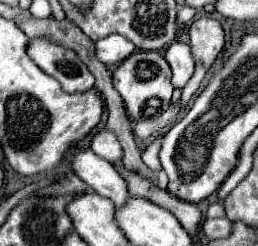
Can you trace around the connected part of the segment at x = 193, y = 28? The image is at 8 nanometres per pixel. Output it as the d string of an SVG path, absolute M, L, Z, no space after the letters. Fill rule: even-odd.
M210 16L194 20L190 24L190 46L194 60L210 68L224 48L224 30L220 22Z

